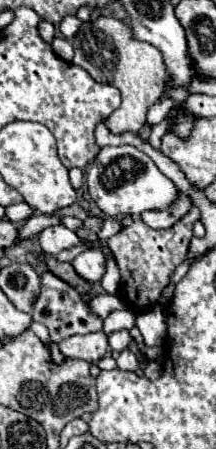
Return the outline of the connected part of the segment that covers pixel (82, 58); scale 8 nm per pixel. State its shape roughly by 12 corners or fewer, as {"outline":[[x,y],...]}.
{"outline":[[119,19],[73,39],[73,63],[121,91],[111,133],[139,133],[167,87],[161,53]]}

